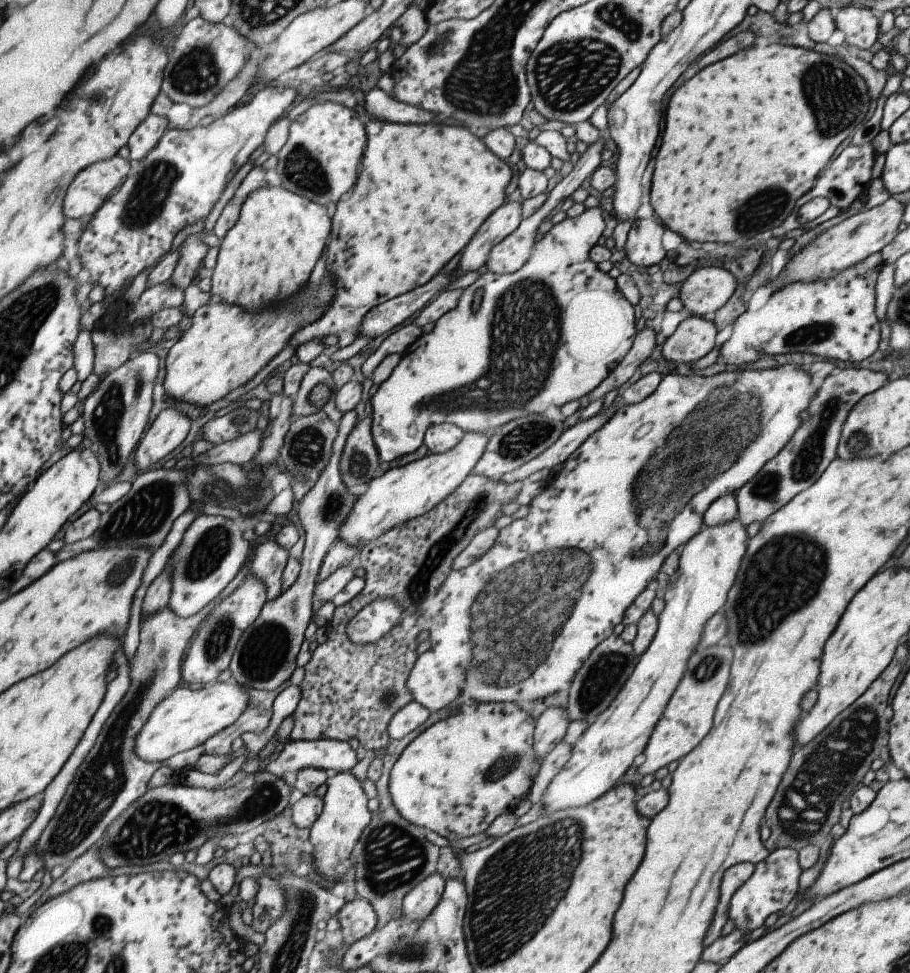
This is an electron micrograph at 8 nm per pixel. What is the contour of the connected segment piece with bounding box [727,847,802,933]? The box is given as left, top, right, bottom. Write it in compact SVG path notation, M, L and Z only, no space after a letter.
M785 847L768 852L761 862L754 864L753 874L731 896L727 918L731 920L734 928L750 933L759 928L769 914L783 910L797 892L797 880L801 871L798 851Z

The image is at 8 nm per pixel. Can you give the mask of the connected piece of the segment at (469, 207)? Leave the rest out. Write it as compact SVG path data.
M361 104L357 105L354 109L365 127L366 143L361 160L363 166L361 166L361 172L359 172L359 176L357 176L355 186L351 188L351 192L345 196L343 202L341 200L336 202L333 216L329 218L331 232L326 244L327 250L325 250L327 258L325 260L324 274L327 274L327 272L331 274L331 284L337 290L334 292L333 298L331 298L331 304L325 308L325 312L315 322L311 322L311 324L307 324L303 328L297 328L297 332L291 334L289 341L290 339L295 339L295 342L299 342L299 345L305 344L309 340L315 340L315 337L336 335L339 346L347 346L358 336L357 328L359 328L359 324L361 324L361 320L367 314L368 309L429 282L453 256L458 256L462 252L464 246L471 240L475 231L489 214L504 203L504 191L507 185L510 184L513 174L511 162L508 160L503 161L501 158L497 158L495 154L489 154L489 150L481 144L481 140L477 140L475 136L471 136L461 126L433 126L433 124L421 124L421 126L409 124L409 126L403 126L403 124L385 124L385 122L381 124L381 120L369 118L363 112Z

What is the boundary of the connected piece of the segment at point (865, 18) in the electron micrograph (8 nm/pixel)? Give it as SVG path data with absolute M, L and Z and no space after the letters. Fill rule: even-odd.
M843 6L835 18L835 28L841 30L845 44L859 50L871 48L877 37L879 21L865 7Z

